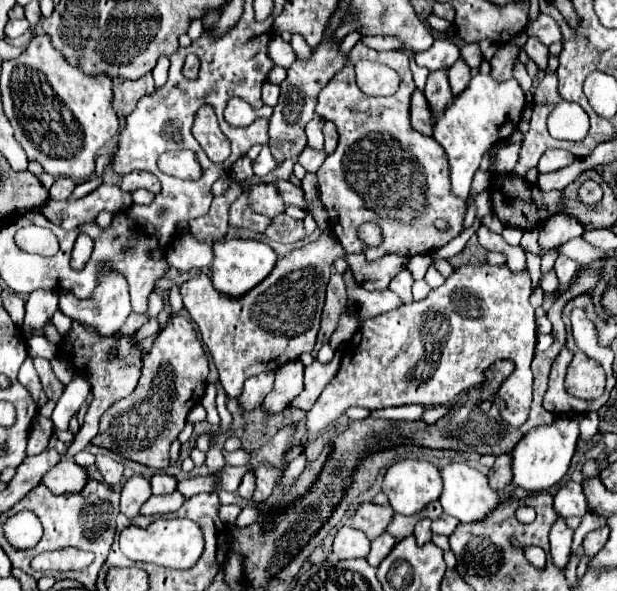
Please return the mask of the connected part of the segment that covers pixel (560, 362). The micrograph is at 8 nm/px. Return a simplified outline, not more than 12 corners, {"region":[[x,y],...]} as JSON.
{"region":[[561,348],[549,374],[543,408],[585,414],[593,404],[567,394],[565,374],[573,354]]}

